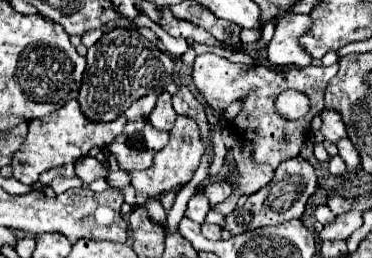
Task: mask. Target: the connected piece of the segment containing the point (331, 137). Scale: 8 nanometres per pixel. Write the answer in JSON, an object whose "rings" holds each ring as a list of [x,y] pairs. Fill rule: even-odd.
{"rings":[[[323,109],[321,113],[321,119],[323,119],[323,127],[321,127],[321,133],[327,141],[331,143],[337,143],[339,139],[347,137],[347,131],[345,131],[345,125],[341,121],[341,117],[337,117],[337,113],[333,113],[331,109]]]}

